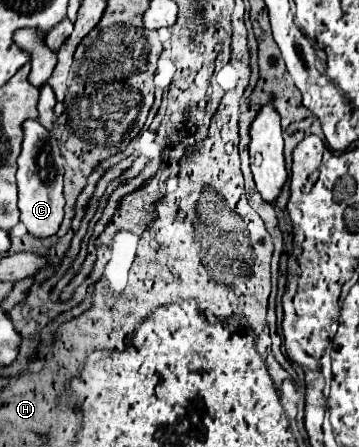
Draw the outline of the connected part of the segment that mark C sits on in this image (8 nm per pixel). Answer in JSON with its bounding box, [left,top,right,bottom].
[16,119,64,237]

